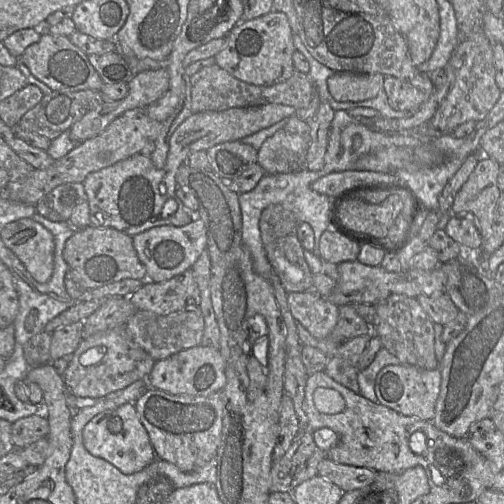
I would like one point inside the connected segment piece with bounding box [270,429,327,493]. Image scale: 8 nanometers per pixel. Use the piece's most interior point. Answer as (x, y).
(300, 463)

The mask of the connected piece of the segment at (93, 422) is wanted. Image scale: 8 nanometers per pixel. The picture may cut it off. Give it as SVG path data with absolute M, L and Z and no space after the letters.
M133 403L97 414L85 425L82 437L83 445L91 455L106 460L126 475L143 470L156 459L149 435Z

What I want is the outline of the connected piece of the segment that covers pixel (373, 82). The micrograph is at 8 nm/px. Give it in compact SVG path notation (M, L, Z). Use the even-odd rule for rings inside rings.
M336 72L328 79L328 89L338 102L359 103L376 98L384 91L385 76Z

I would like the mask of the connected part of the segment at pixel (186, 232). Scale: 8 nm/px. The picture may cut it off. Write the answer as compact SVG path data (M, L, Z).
M195 216L185 226L164 225L150 228L132 236L132 242L139 260L145 266L147 279L163 282L191 269L201 253L206 250L207 236L203 221Z

